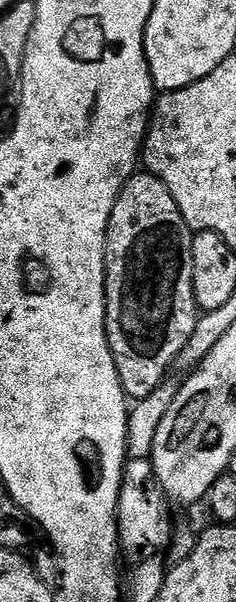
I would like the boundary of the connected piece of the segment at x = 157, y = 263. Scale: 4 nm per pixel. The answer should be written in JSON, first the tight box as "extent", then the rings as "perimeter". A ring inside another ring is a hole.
{"extent":[105,173,199,401],"perimeter":[[[134,173],[134,175],[126,181],[124,189],[121,190],[119,197],[115,201],[115,209],[111,209],[111,221],[107,225],[107,241],[105,242],[105,328],[107,329],[107,337],[109,338],[109,348],[115,357],[115,369],[119,369],[119,381],[123,385],[126,396],[128,396],[130,400],[136,401],[142,399],[151,393],[155,393],[155,389],[159,389],[159,385],[164,383],[167,376],[170,374],[169,366],[172,368],[174,364],[176,364],[178,357],[181,356],[183,349],[187,345],[187,341],[191,341],[191,333],[195,333],[195,325],[199,318],[199,308],[195,301],[195,285],[193,284],[193,258],[191,257],[193,236],[194,232],[190,231],[187,221],[183,221],[183,213],[179,213],[179,205],[175,205],[175,197],[171,197],[167,185],[163,185],[163,181],[159,181],[148,173]]]}

